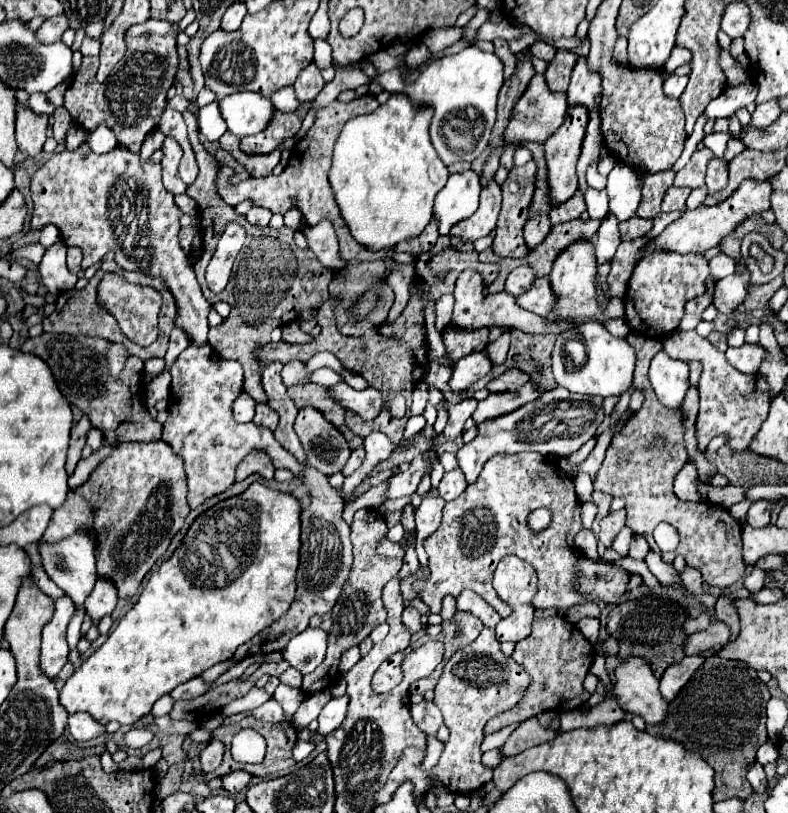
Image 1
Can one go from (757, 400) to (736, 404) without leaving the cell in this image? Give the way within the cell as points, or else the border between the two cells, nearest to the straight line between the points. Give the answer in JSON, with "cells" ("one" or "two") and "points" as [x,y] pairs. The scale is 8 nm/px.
{"cells":"one","points":[[751,405]]}

